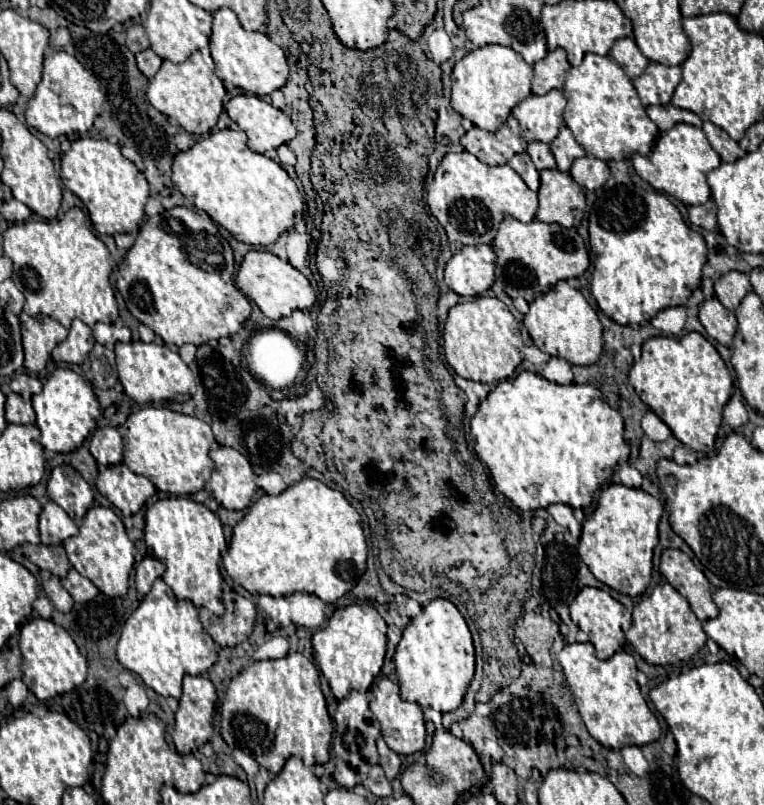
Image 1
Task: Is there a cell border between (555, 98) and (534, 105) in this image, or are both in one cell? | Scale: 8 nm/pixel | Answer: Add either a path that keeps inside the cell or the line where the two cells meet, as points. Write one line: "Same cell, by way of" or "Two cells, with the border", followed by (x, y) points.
Same cell, by way of (544, 100)

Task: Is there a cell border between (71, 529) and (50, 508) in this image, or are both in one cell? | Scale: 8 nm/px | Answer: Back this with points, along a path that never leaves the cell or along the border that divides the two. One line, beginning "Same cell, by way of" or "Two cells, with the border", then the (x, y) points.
Same cell, by way of (61, 519)

